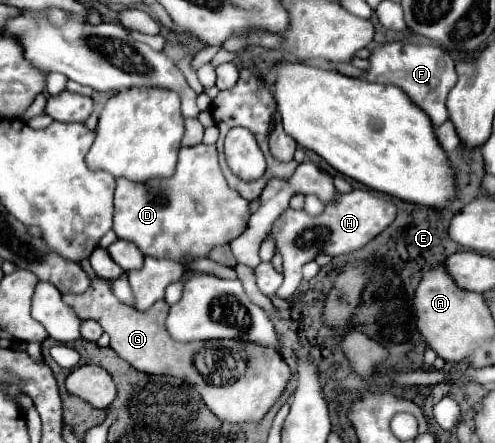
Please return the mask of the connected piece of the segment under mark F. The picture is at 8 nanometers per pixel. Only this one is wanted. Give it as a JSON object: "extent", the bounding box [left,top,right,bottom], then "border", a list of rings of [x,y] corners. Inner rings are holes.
{"extent":[366,42,456,128],"border":[[[390,42],[378,46],[372,50],[370,70],[366,74],[366,80],[402,88],[404,94],[430,118],[434,128],[448,120],[446,98],[452,86],[456,84],[456,72],[454,72],[452,56],[440,46],[420,46],[420,44],[402,44],[402,42]]]}

